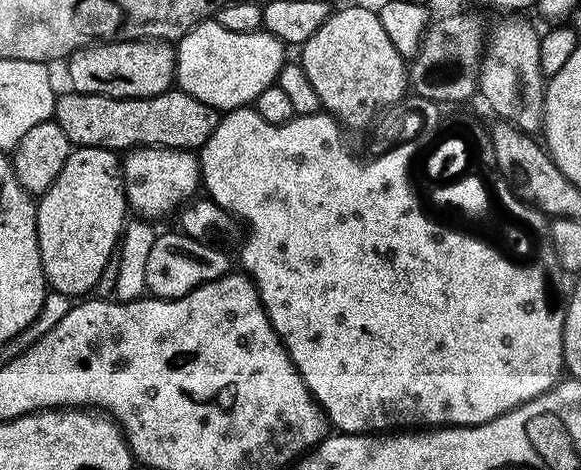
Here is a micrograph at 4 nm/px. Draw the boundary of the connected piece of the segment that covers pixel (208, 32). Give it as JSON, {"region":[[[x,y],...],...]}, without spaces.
{"region":[[[200,21],[180,37],[175,49],[175,81],[201,103],[220,111],[250,106],[269,86],[276,84],[281,67],[285,64],[285,46],[266,31],[234,33],[225,31],[214,21]]]}

